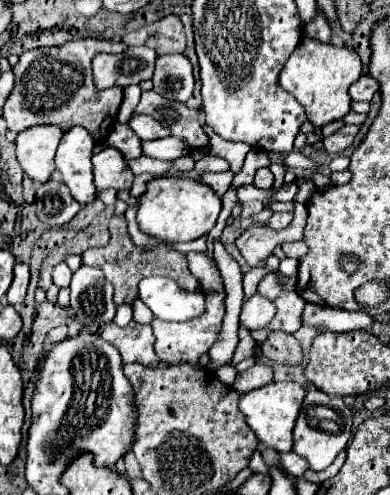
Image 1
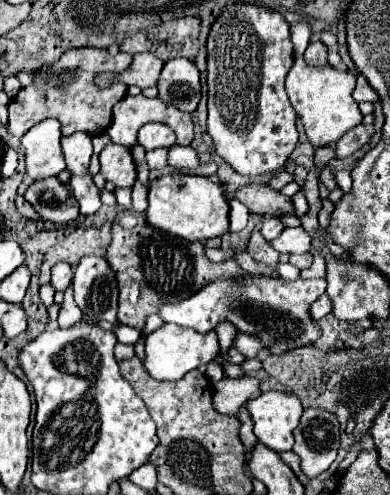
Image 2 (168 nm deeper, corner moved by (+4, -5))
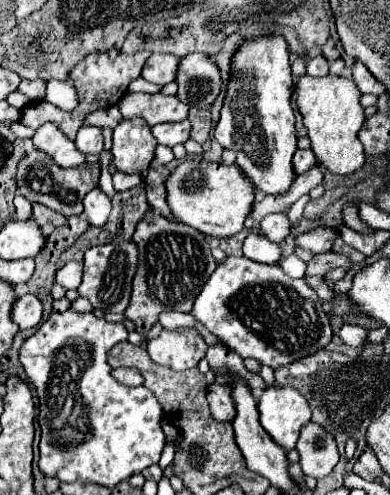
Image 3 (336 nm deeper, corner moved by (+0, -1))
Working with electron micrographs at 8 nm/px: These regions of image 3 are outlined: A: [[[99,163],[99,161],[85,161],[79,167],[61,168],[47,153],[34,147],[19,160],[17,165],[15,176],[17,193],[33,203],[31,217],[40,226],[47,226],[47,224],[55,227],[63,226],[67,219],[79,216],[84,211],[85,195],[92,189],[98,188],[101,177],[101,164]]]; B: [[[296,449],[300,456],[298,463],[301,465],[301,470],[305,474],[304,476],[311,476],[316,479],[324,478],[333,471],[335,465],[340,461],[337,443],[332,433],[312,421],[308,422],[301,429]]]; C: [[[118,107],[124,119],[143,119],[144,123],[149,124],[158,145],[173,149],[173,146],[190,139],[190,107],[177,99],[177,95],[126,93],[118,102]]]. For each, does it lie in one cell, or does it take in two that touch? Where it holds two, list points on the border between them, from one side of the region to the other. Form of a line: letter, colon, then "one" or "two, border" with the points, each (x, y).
A: two, border (33, 203), (38, 202), (46, 205), (62, 213), (67, 218)
B: one
C: two, border (187, 119), (159, 122), (152, 127)

